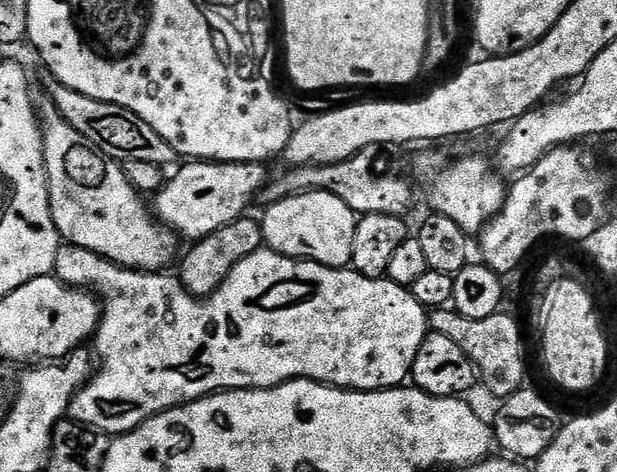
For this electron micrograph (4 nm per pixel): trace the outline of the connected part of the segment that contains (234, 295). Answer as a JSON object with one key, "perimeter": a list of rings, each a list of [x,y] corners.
{"perimeter":[[[70,244],[60,245],[53,274],[67,286],[86,288],[102,299],[103,316],[99,320],[99,329],[93,339],[97,369],[87,383],[77,391],[75,399],[71,401],[69,414],[82,426],[89,426],[92,430],[98,430],[108,436],[128,434],[145,420],[166,410],[172,410],[175,406],[183,406],[187,402],[205,398],[208,394],[217,394],[221,390],[264,390],[279,386],[283,382],[292,382],[294,378],[308,378],[310,382],[323,382],[326,386],[337,386],[340,390],[394,390],[402,387],[410,379],[417,354],[421,352],[429,333],[429,311],[421,304],[417,304],[408,287],[398,286],[386,276],[381,278],[361,276],[356,270],[350,268],[304,262],[302,258],[290,258],[270,248],[261,248],[245,256],[245,260],[241,260],[231,269],[221,288],[208,298],[194,298],[183,287],[183,281],[174,273],[129,270],[125,266],[118,266],[117,263],[101,257],[97,252],[89,252],[89,248]]]}

